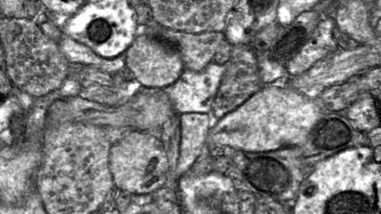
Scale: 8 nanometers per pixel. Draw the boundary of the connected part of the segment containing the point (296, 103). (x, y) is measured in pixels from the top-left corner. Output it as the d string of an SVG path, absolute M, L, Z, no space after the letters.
M283 83L267 85L210 128L205 144L215 143L245 152L269 152L301 145L323 113L315 99Z

